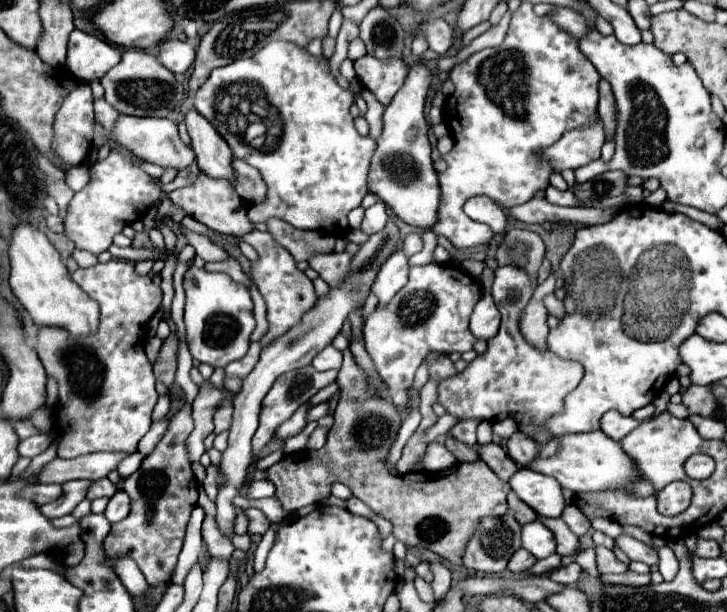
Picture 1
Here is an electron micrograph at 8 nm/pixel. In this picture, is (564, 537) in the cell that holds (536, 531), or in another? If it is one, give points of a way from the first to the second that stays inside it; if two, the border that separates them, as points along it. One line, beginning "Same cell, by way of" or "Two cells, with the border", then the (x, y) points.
Two cells, with the border (538, 519), (542, 521), (542, 523), (545, 523), (546, 527), (549, 527), (550, 531), (552, 531), (552, 533), (554, 534), (557, 543), (556, 554)

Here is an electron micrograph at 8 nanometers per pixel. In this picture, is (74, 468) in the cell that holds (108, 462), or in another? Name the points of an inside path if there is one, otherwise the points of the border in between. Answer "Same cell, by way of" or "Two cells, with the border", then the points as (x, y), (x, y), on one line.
Same cell, by way of (91, 464)

